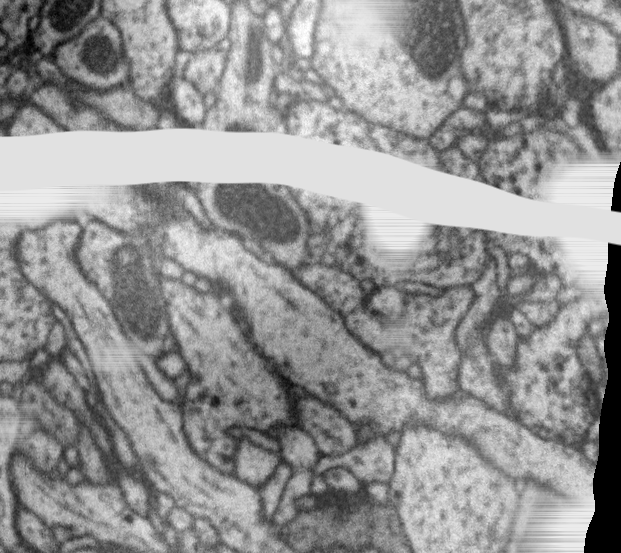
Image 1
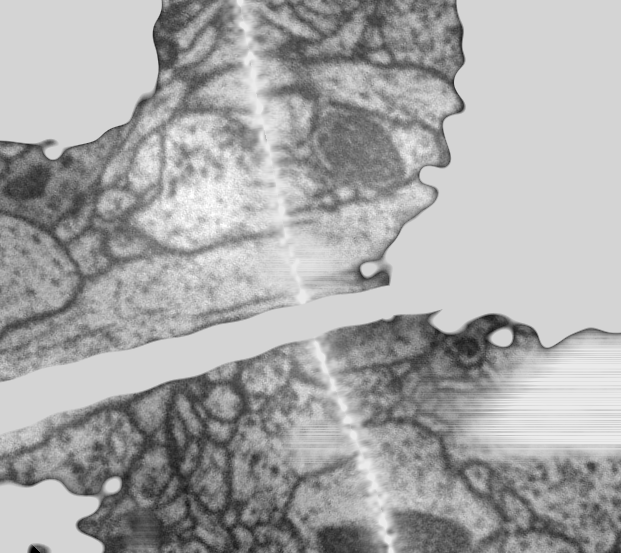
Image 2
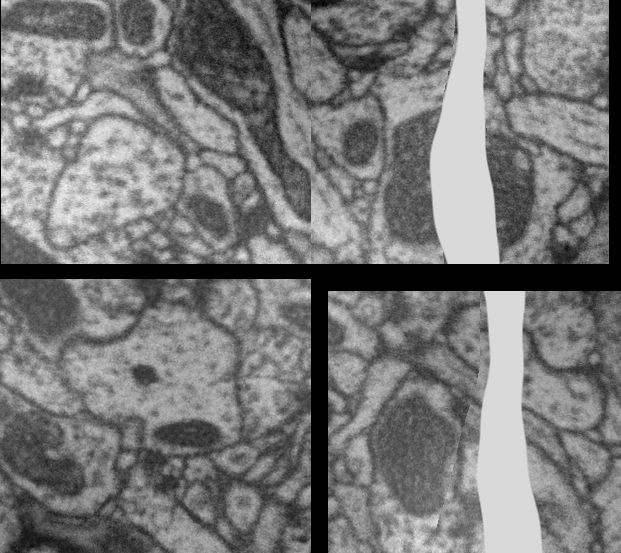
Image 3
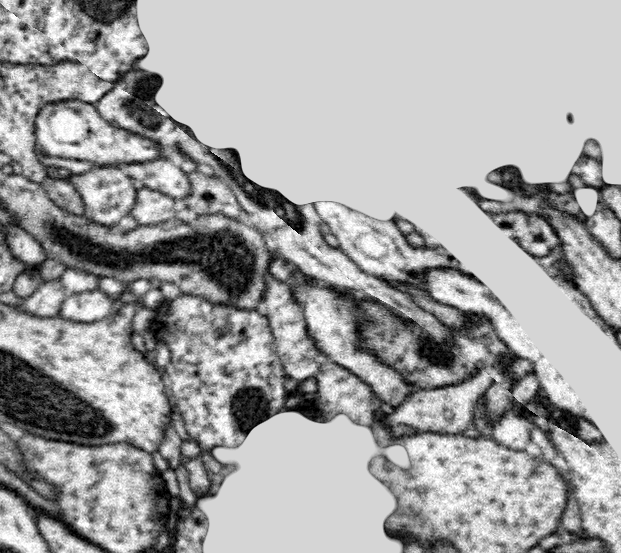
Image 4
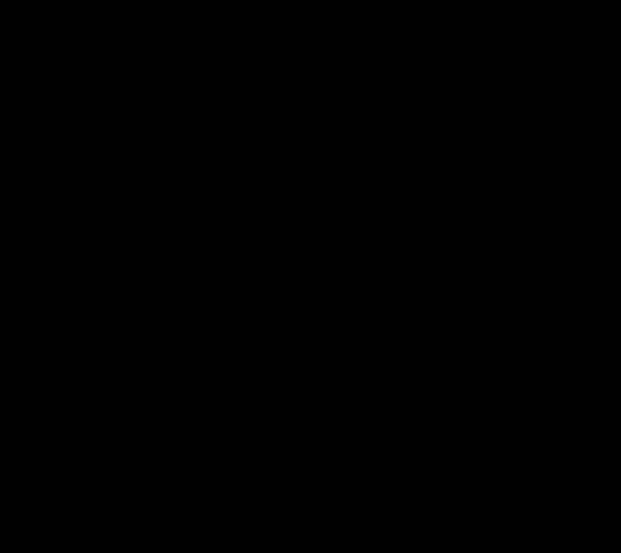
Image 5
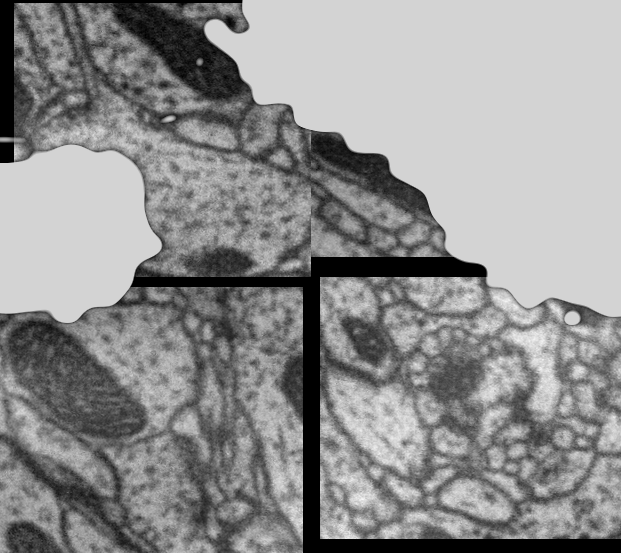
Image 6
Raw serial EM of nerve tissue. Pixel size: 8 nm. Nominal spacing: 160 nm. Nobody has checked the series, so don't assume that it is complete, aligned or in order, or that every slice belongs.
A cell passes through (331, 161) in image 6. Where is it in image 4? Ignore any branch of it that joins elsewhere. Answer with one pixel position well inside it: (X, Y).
(213, 256)

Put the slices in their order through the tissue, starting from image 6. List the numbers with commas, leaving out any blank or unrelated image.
6, 4, 1, 2, 3

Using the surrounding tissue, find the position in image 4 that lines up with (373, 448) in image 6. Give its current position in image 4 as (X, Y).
(326, 225)

